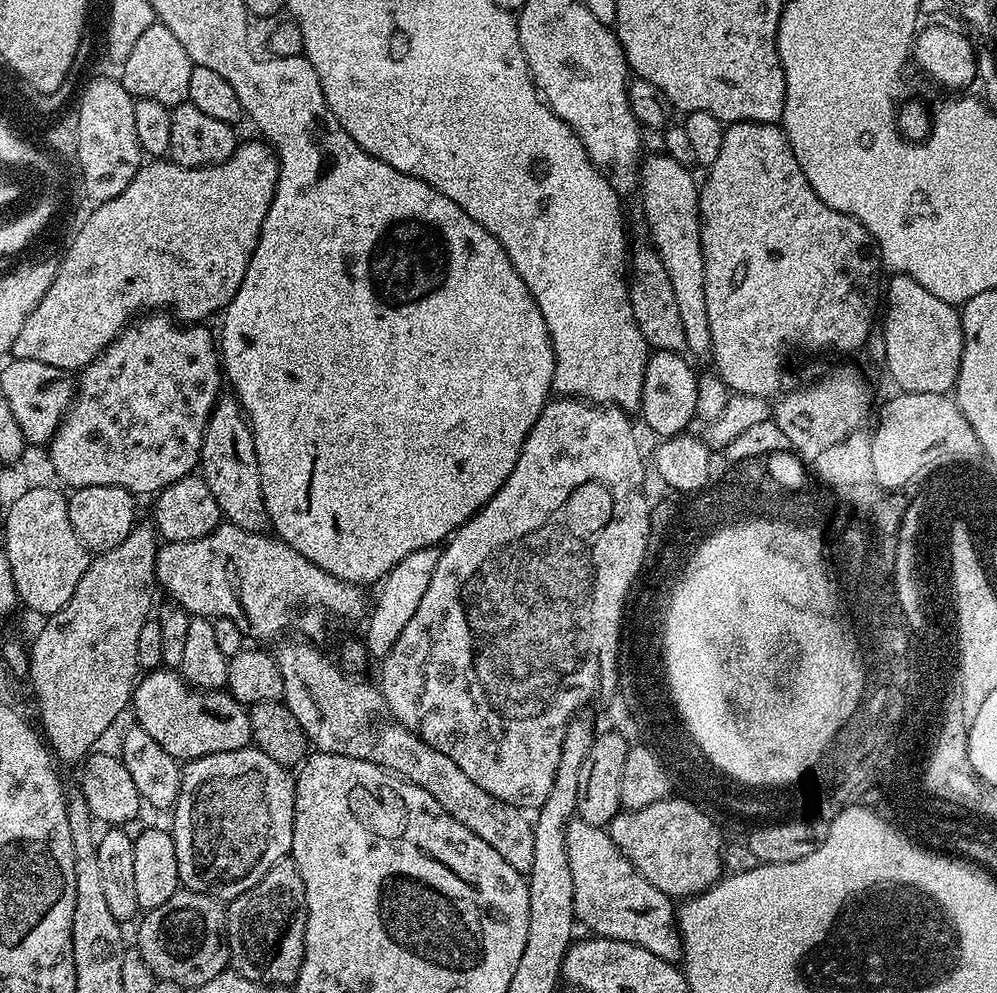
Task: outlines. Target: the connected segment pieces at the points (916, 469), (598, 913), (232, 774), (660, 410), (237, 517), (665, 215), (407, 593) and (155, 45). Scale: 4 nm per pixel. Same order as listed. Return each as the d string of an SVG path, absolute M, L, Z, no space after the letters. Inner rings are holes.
M903 391L885 402L870 450L874 474L889 487L902 485L904 481L916 477L927 481L933 474L956 466L959 460L980 455L978 438L951 395Z
M573 818L568 824L568 861L570 874L574 878L574 910L576 920L589 928L589 933L605 936L607 940L630 942L658 954L658 958L679 961L682 956L680 925L677 923L678 912L674 907L673 897L667 896L658 886L654 886L630 861L618 850L612 841L607 827L591 824L579 818Z
M255 746L242 750L230 750L222 754L210 754L197 760L187 761L180 774L180 789L174 807L171 809L172 824L170 831L174 838L174 854L178 854L178 874L180 883L191 892L201 892L207 896L215 896L221 902L231 902L243 892L249 892L265 874L282 859L285 859L292 850L292 835L294 834L294 810L296 809L296 782L293 773L282 767L274 758L260 751Z
M653 351L648 357L642 382L642 398L638 409L644 415L650 431L656 438L678 436L689 431L692 419L696 416L696 407L700 404L700 388L696 385L696 372L684 361L678 352Z
M221 395L212 408L202 438L198 468L206 486L210 486L210 494L214 494L227 523L247 532L269 531L268 511L262 494L262 478L258 470L258 454L254 450L252 425L248 423L248 417L235 395Z
M666 154L652 156L643 161L638 177L638 197L640 208L644 211L644 220L648 223L650 243L662 258L662 266L666 266L666 274L670 274L670 282L678 301L678 310L682 317L682 330L686 330L686 349L696 356L707 357L712 350L710 338L710 314L706 314L706 262L702 254L700 241L700 189L698 180L691 176L685 165L679 164Z
M423 548L414 550L414 554L406 554L398 566L394 566L388 571L379 585L380 597L376 600L376 605L371 605L370 615L367 617L368 629L362 633L364 645L368 647L369 657L383 658L390 654L394 642L398 642L398 634L414 618L414 610L418 610L418 602L422 602L422 594L426 594L426 586L430 586L430 578L434 578L434 570L438 566L438 558L441 549ZM372 612L372 617L371 616Z
M157 22L139 36L134 50L130 50L130 58L123 62L124 73L119 73L118 79L133 98L154 99L161 104L175 106L188 100L193 67L190 54L186 54L182 42L178 42L164 24Z

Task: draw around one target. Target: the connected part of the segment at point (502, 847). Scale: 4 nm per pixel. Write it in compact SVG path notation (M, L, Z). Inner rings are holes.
M300 638L292 639L296 640L285 639L285 644L274 652L278 670L282 670L282 702L290 710L290 714L298 718L298 726L302 726L315 751L353 756L376 764L385 772L390 772L402 780L409 780L414 786L426 790L426 794L430 794L430 798L434 798L434 802L438 802L438 806L442 806L442 810L446 810L450 818L462 822L462 826L466 826L470 834L478 834L478 838L482 838L486 846L494 846L494 850L498 850L498 854L502 854L502 858L506 858L506 862L510 862L514 870L521 874L528 873L530 866L534 866L534 830L533 821L525 809L510 806L494 798L494 794L486 794L486 790L482 790L482 786L476 785L475 782L470 782L469 776L452 759L446 758L442 750L434 750L434 746L422 742L422 738L418 738L406 726L399 724L375 683L367 684L366 681L360 680L364 678L349 674L339 663L331 664L316 649L315 643L305 642Z

